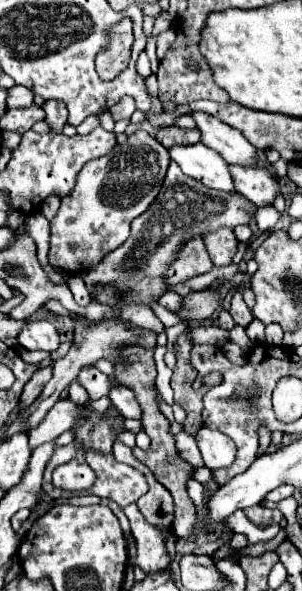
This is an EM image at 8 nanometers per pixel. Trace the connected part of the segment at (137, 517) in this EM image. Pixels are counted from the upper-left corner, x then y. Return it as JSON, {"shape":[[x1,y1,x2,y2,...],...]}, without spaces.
{"shape":[[136,503,124,509,124,515,130,519,132,535,136,539,136,557,132,565,140,567,146,575,166,571,170,565,170,555,166,551,166,533,154,525,150,525,142,513,138,511]]}

